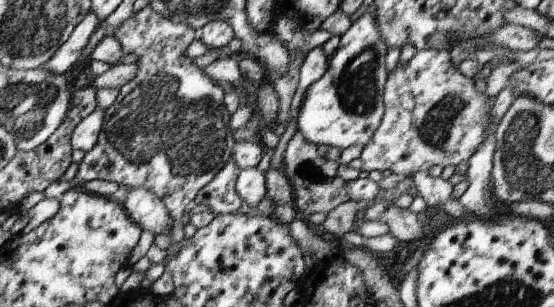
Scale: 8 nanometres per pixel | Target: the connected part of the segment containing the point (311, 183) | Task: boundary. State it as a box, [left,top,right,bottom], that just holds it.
[283,130,379,216]

